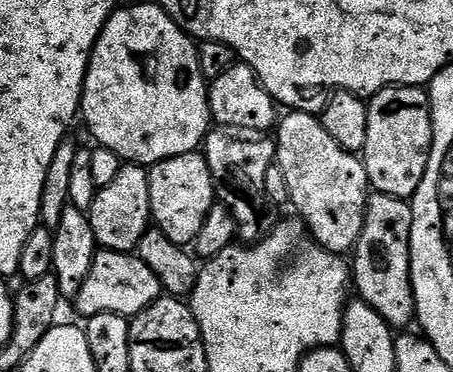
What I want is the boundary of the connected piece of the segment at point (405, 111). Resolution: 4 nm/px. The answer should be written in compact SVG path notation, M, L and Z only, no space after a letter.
M398 85L384 89L368 101L366 143L362 160L368 184L377 193L412 198L426 175L432 150L432 107L423 88Z

